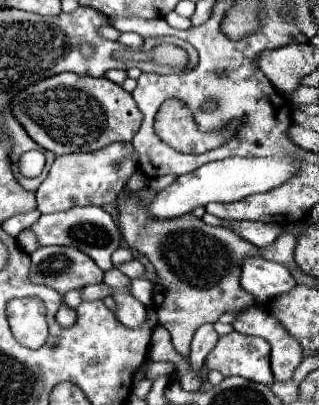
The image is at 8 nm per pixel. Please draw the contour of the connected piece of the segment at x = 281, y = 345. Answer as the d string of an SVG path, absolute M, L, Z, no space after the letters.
M252 305L236 313L232 327L244 335L264 337L272 347L274 381L290 381L302 361L300 343L264 309Z

